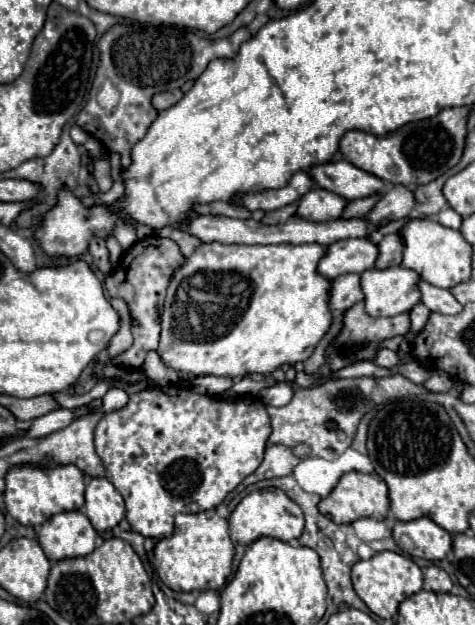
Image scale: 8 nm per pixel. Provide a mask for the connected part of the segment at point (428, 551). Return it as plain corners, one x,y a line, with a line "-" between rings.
430,518
396,522
392,536
398,548
412,558
438,562
444,560
446,554
452,550
452,536

